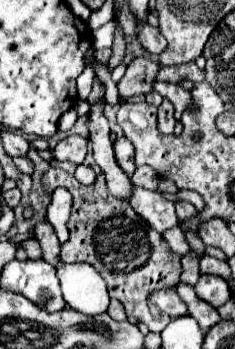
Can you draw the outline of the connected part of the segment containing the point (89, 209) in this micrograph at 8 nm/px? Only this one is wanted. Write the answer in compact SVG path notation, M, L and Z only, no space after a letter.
M51 167L43 179L43 187L47 193L53 193L57 187L65 187L73 195L71 217L67 221L69 241L61 247L61 259L65 263L89 263L97 269L97 273L107 281L109 297L123 303L125 313L137 317L141 323L149 327L153 333L161 333L169 321L161 321L151 313L145 313L145 303L149 291L159 287L175 287L179 283L181 255L175 253L169 243L149 227L127 201L113 197L105 185L103 173L97 175L93 185L81 185L71 173L61 167Z

